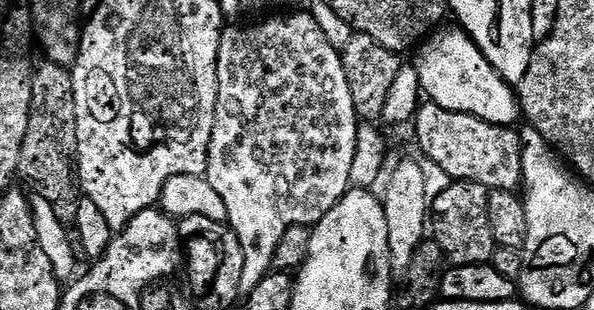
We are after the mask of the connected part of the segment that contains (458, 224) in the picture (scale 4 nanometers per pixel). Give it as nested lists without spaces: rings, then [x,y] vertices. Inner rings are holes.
[[[468,180],[451,183],[439,198],[430,201],[429,228],[452,265],[492,263],[497,245],[489,222],[489,190],[485,186]]]

